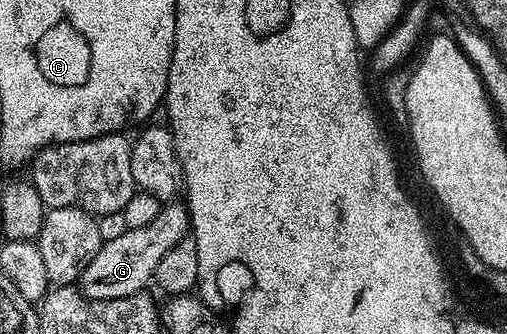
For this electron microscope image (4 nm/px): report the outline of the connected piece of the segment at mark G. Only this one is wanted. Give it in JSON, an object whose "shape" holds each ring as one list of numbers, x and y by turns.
{"shape":[[184,202,176,203,165,203,152,221,137,228,129,228,122,234,122,238,103,241,98,254,94,254,80,275,79,291,90,300,113,300,145,291,153,283,158,262,162,262,162,257,189,235,188,205]]}

